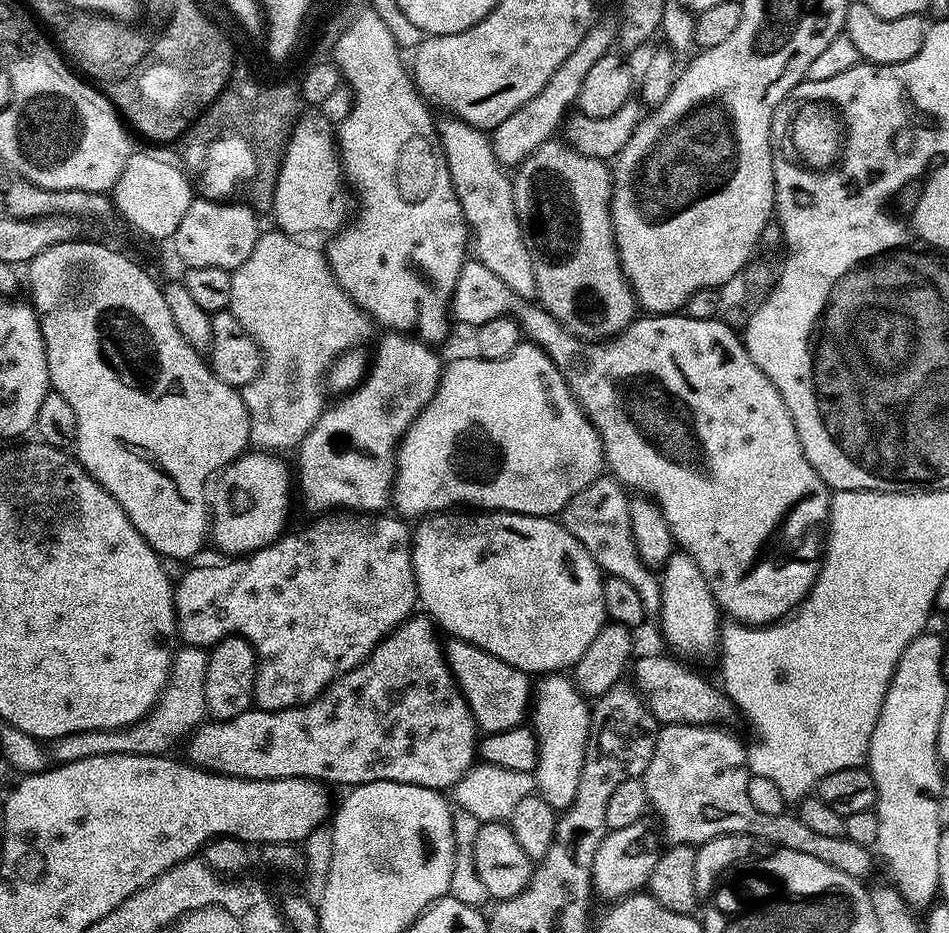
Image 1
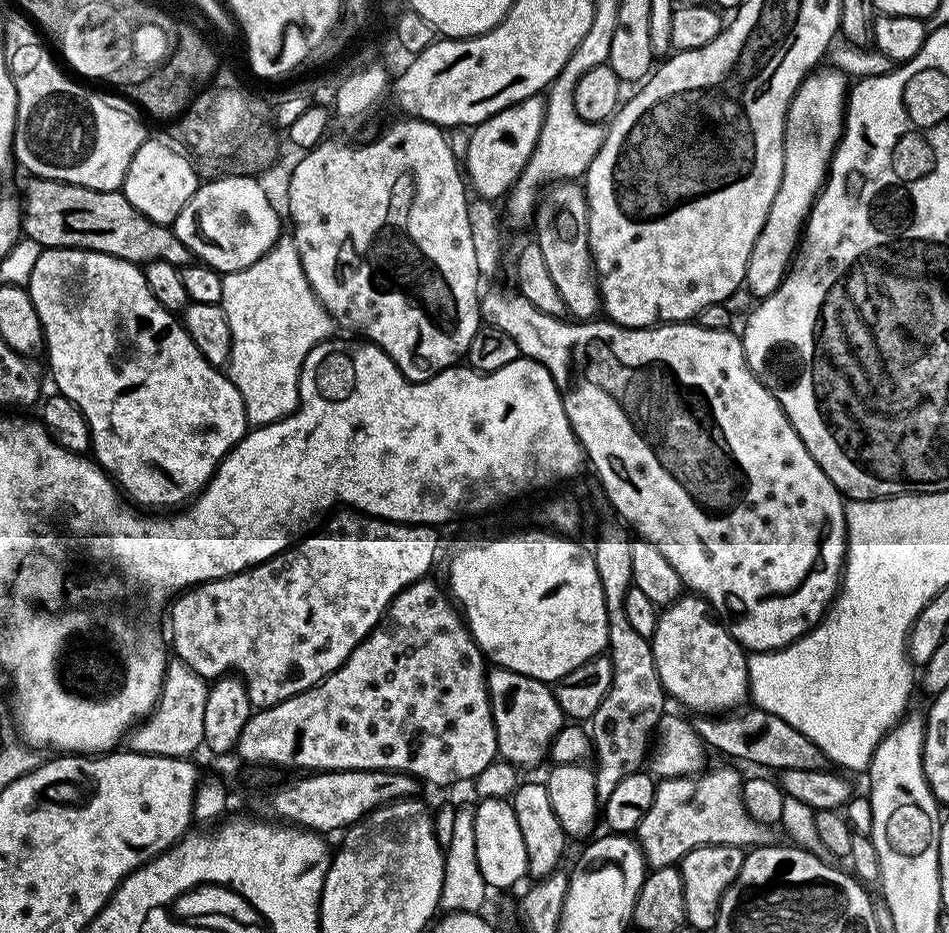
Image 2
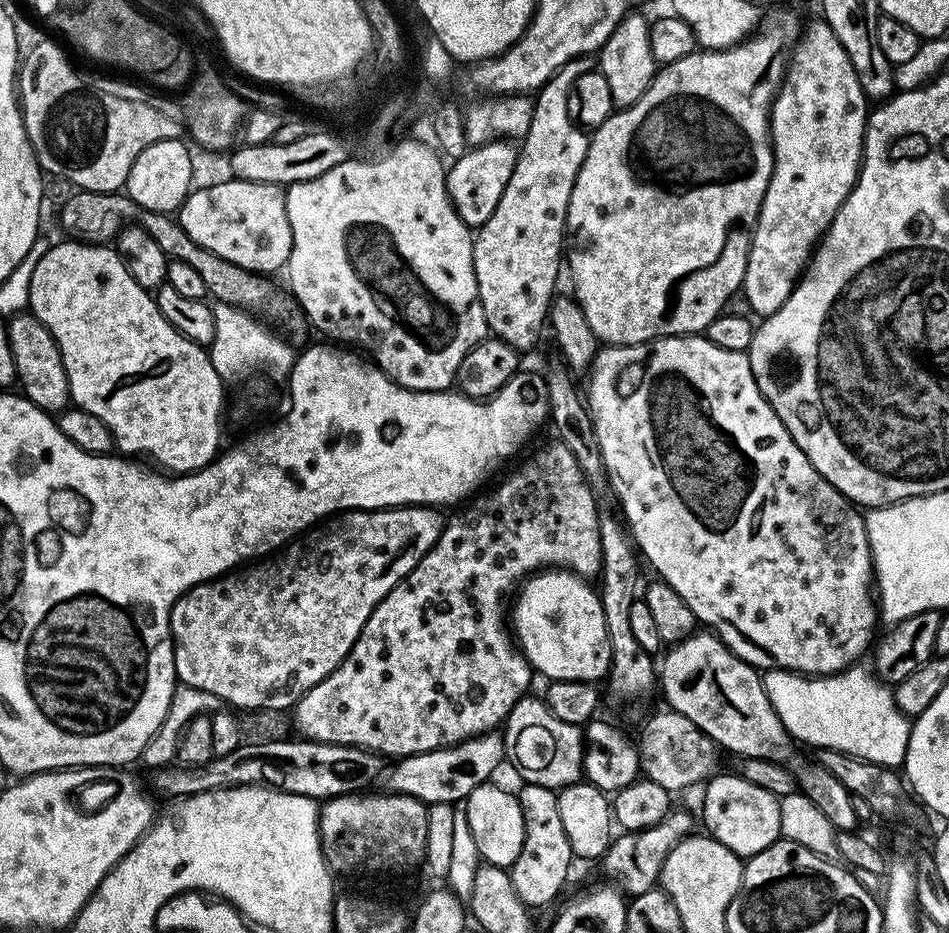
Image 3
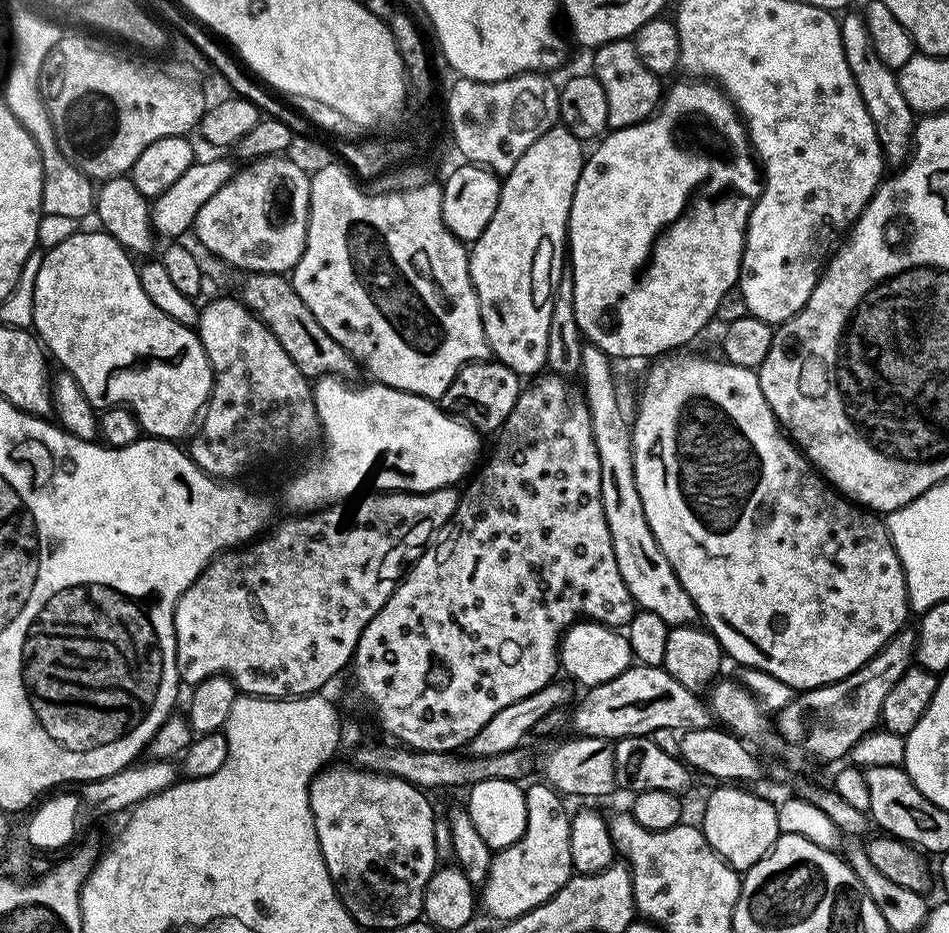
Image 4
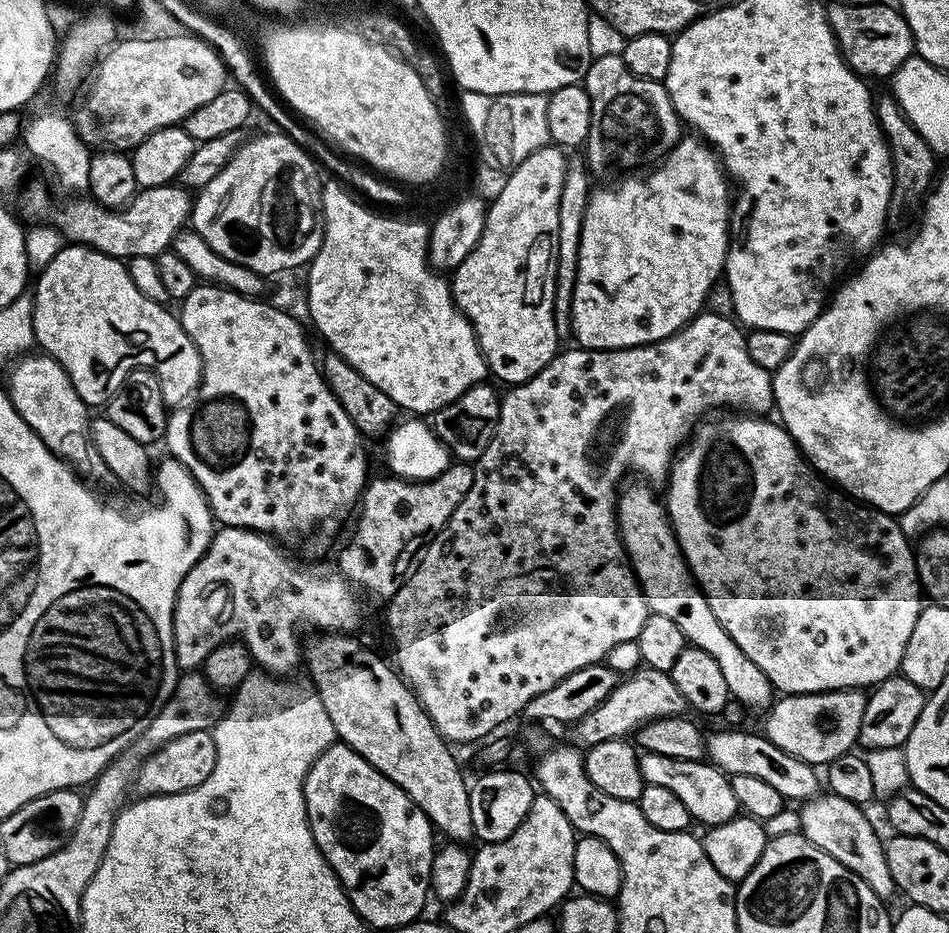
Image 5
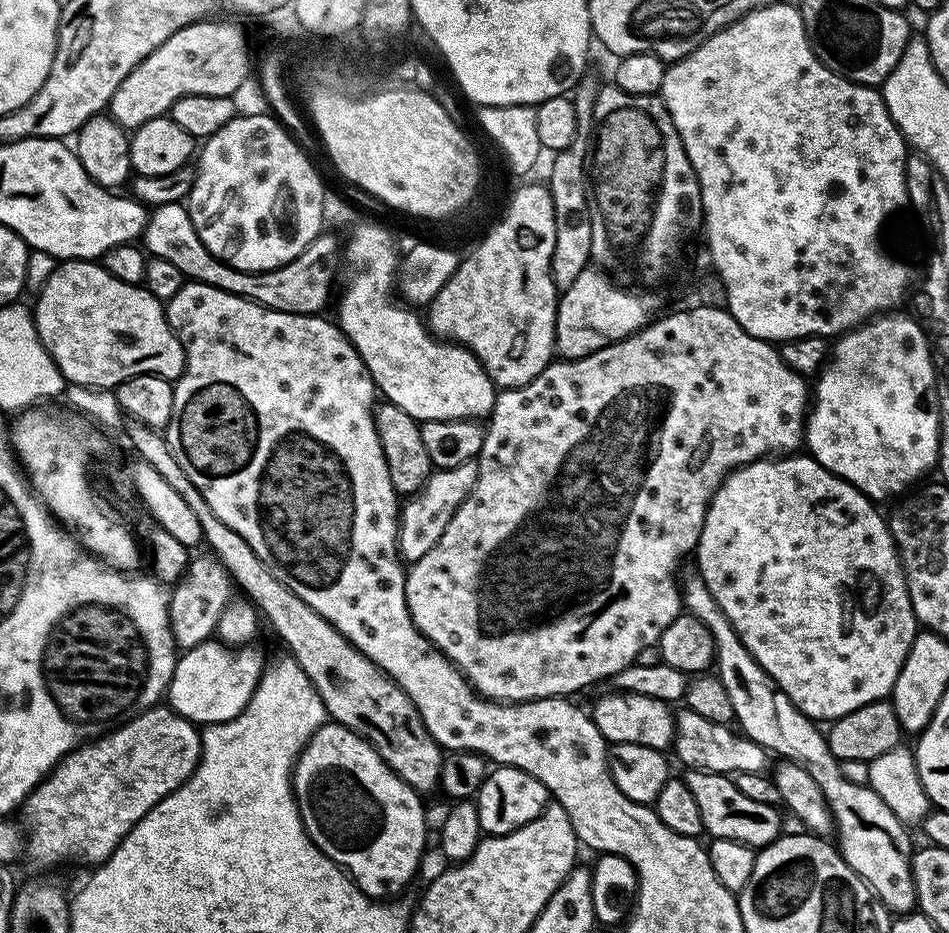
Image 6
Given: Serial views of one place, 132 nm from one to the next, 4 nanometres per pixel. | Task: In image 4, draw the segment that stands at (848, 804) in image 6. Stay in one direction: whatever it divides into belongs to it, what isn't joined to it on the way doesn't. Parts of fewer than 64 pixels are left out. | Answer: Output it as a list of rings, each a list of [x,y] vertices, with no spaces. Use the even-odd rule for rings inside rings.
[[[585,343],[578,376],[584,379],[582,391],[588,404],[594,446],[598,450],[600,506],[607,539],[608,536],[612,539],[612,556],[616,559],[614,570],[620,575],[620,580],[626,582],[626,590],[630,590],[632,599],[643,611],[658,614],[658,618],[665,620],[669,626],[695,625],[698,620],[696,603],[686,590],[682,590],[682,582],[678,582],[670,562],[666,562],[666,554],[662,554],[662,546],[658,546],[646,522],[642,498],[638,498],[632,461],[632,429],[629,417],[624,417],[620,400],[616,397],[612,364],[613,361],[601,348]]]

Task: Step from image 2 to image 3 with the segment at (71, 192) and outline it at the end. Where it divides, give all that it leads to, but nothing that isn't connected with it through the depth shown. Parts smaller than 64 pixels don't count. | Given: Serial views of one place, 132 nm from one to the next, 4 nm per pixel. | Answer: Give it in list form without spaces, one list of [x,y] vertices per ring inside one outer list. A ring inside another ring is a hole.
[[[78,190],[74,194],[67,200],[60,214],[63,228],[74,235],[71,237],[82,242],[104,244],[115,239],[125,224],[137,221],[139,227],[144,228],[151,237],[154,237],[158,246],[161,246],[169,259],[188,262],[194,270],[197,270],[208,288],[209,295],[215,301],[234,305],[236,308],[241,308],[257,317],[266,319],[294,346],[300,346],[306,342],[304,340],[307,338],[308,332],[310,333],[310,325],[307,316],[296,308],[297,303],[291,293],[288,293],[283,287],[281,287],[282,289],[278,288],[270,281],[273,279],[246,270],[196,244],[173,215],[140,209],[132,199],[120,192]]]

